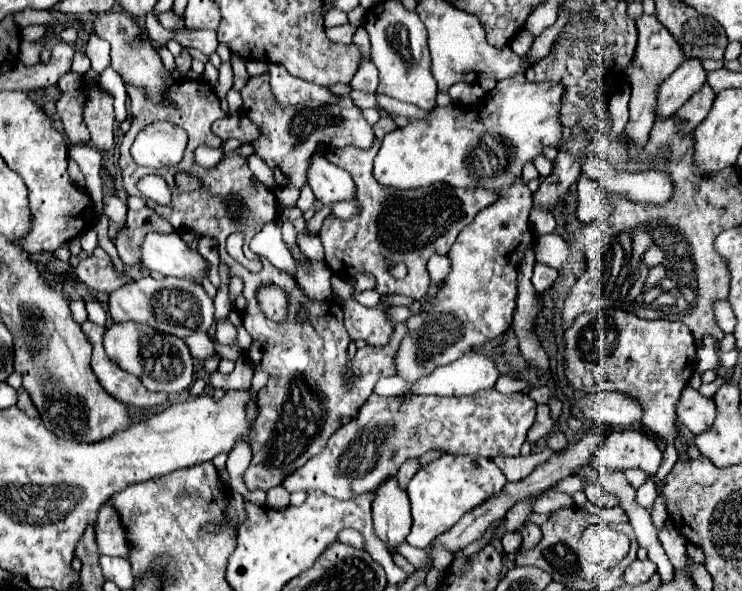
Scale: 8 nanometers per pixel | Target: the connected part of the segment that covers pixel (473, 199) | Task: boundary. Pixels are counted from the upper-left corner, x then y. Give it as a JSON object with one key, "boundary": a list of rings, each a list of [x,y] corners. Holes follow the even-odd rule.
{"boundary":[[[382,116],[374,124],[374,142],[366,149],[354,145],[342,150],[332,150],[328,154],[334,164],[348,170],[356,184],[356,202],[360,212],[350,220],[340,220],[336,216],[328,216],[322,224],[320,238],[326,252],[326,264],[332,274],[342,280],[352,280],[360,272],[370,272],[376,276],[376,292],[380,294],[404,294],[420,300],[428,294],[430,274],[426,270],[426,262],[432,254],[450,252],[458,234],[464,226],[468,226],[476,212],[486,204],[496,200],[496,194],[484,188],[456,188],[450,184],[440,184],[440,188],[416,188],[416,190],[396,190],[382,186],[372,174],[372,160],[378,154],[382,138],[388,132],[396,130],[396,122],[390,116]],[[388,262],[404,262],[408,266],[408,276],[404,280],[396,280],[386,272]]]}

